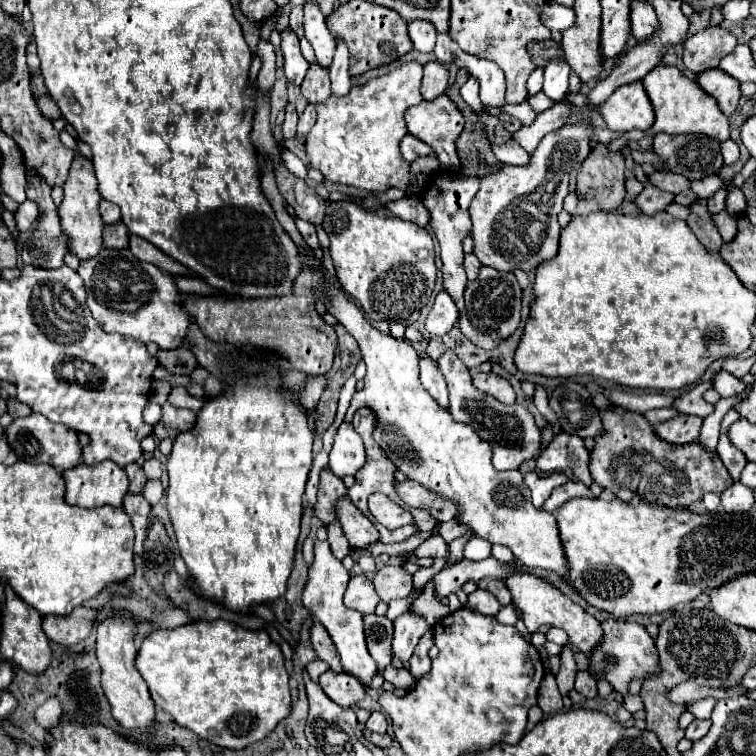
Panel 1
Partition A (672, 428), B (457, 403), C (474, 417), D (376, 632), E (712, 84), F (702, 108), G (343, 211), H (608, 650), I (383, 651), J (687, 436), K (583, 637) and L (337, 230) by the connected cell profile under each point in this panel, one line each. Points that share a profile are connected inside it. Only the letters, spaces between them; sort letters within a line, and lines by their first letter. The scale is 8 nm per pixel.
A J
B C
D I
E
F
G L
H
K

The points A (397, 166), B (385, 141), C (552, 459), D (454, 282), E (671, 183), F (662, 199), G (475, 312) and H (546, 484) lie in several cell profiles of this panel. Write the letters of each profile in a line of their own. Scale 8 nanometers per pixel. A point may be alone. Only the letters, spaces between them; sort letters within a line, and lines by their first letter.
A B
C
D
E
F
G
H

